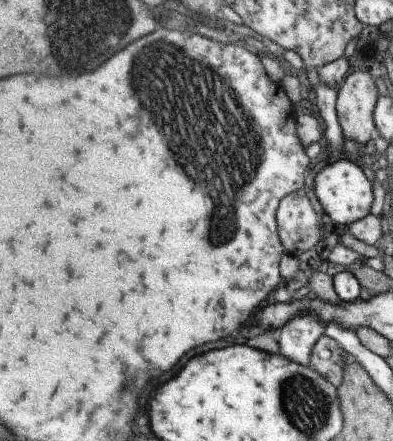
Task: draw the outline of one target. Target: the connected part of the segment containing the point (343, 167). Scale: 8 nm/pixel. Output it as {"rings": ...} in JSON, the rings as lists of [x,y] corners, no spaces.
{"rings":[[[342,158],[336,162],[328,163],[325,168],[317,173],[314,187],[318,202],[333,224],[349,226],[358,220],[362,220],[362,218],[366,218],[371,212],[372,183],[355,162]]]}

